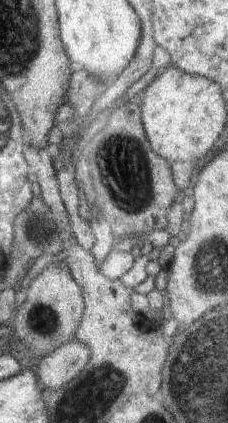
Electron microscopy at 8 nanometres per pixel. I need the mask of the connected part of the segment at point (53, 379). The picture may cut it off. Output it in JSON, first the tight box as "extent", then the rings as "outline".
{"extent":[37,339,90,389],"outline":[[[72,339],[50,355],[37,361],[40,386],[47,389],[60,389],[68,381],[80,375],[90,359],[90,349],[76,339]]]}

